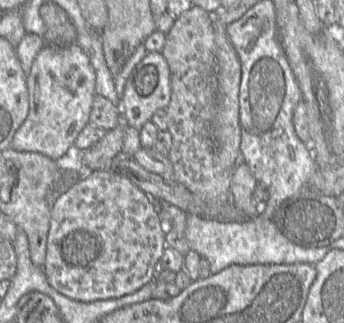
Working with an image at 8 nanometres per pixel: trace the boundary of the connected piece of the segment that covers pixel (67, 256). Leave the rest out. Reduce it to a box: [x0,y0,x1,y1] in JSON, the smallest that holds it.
[44,171,166,300]

